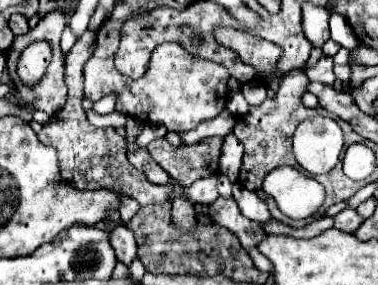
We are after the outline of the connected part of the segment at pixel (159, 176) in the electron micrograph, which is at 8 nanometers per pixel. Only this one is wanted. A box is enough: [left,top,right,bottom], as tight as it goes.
[142,163,172,185]

